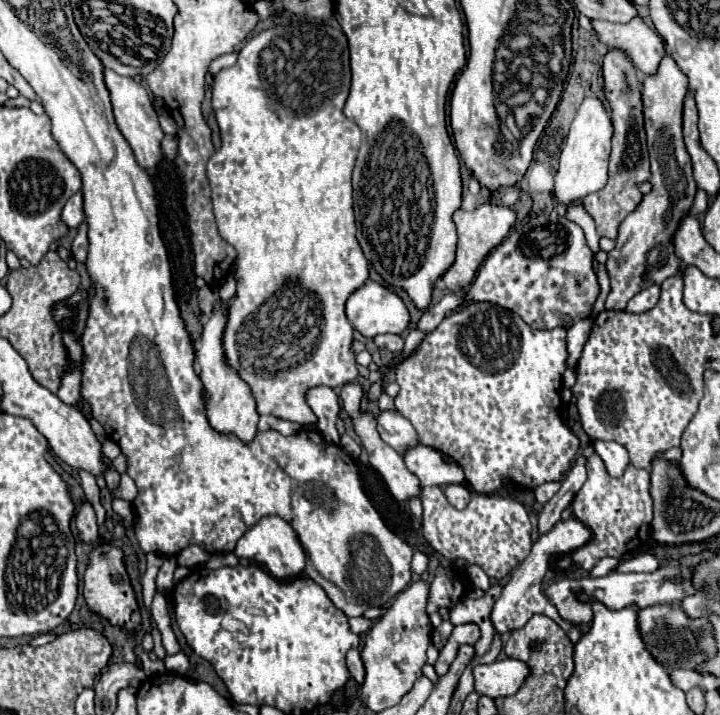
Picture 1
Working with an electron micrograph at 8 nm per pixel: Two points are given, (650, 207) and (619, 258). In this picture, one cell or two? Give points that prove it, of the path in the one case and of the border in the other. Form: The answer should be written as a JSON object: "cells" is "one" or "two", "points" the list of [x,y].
{"cells":"one","points":[[623,255]]}

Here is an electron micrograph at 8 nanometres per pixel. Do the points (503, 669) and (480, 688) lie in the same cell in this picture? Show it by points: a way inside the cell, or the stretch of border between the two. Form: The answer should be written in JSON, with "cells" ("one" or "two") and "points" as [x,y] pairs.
{"cells":"one","points":[[501,681],[480,685]]}

